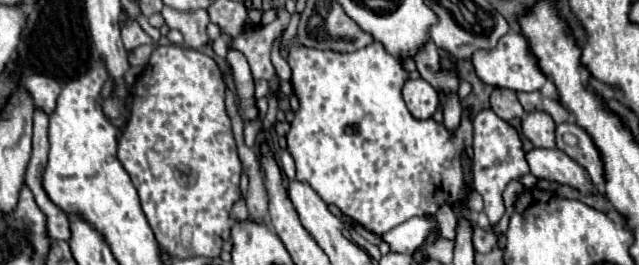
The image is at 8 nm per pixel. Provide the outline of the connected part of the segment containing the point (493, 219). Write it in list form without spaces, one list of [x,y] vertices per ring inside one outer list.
[[[482,109],[474,117],[474,189],[484,199],[484,213],[492,225],[496,225],[504,215],[502,193],[510,181],[518,181],[522,175],[530,173],[526,163],[526,151],[516,127],[500,119],[492,109]]]

